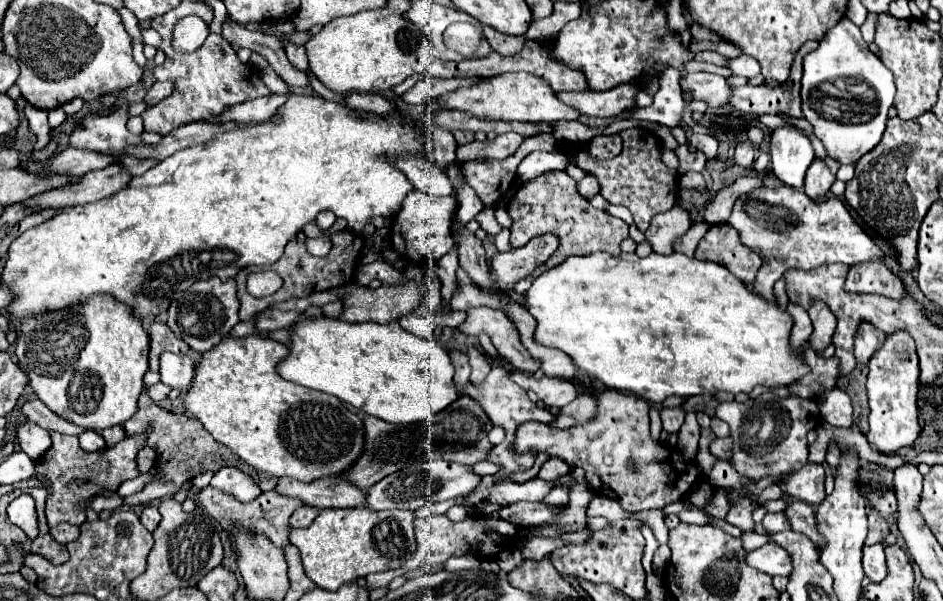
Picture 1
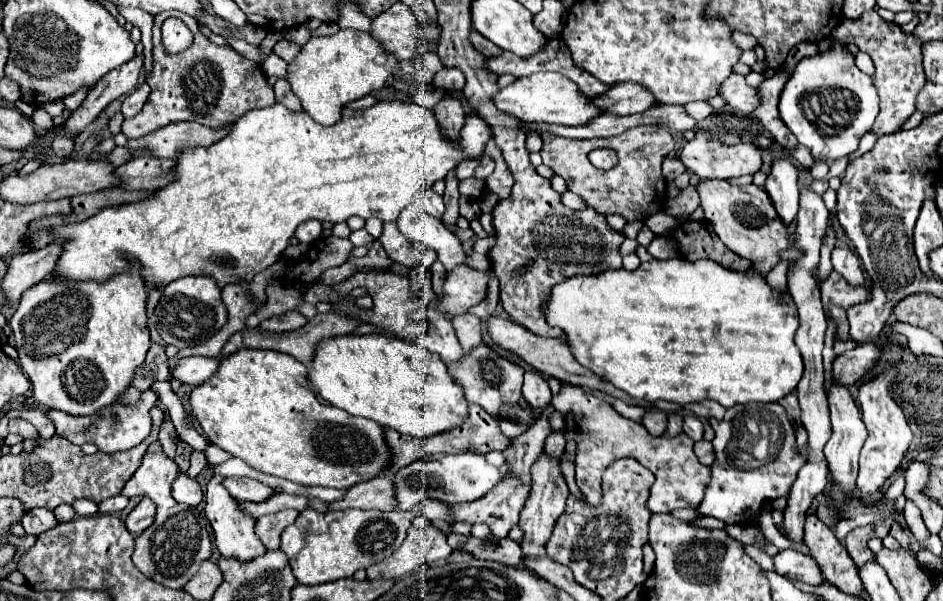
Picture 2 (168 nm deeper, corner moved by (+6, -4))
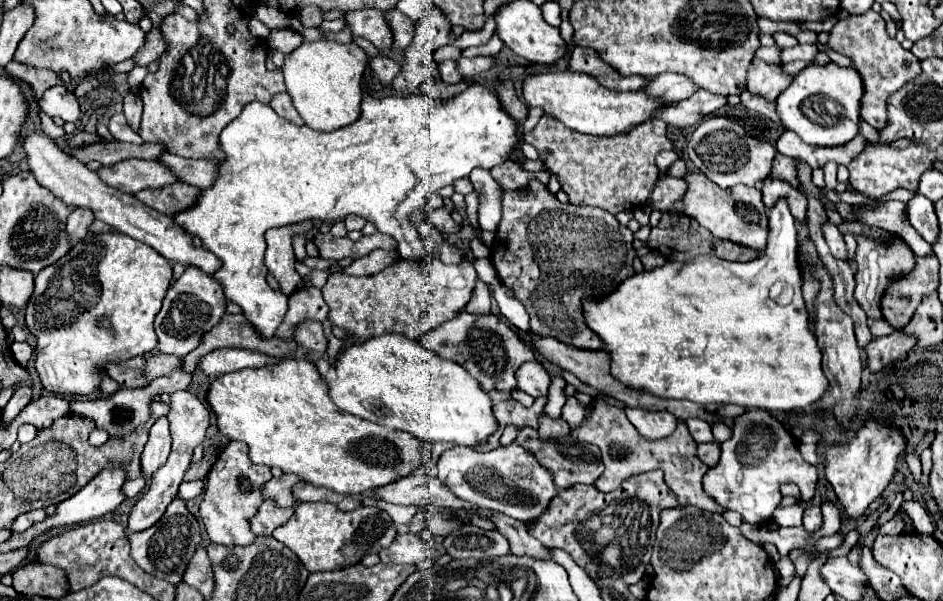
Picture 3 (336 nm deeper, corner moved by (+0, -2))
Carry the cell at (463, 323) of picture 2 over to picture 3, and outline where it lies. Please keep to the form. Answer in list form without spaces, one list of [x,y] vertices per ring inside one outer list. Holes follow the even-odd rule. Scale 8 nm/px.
[[[476,280],[472,298],[466,304],[466,312],[470,312],[470,314],[490,314],[490,290],[488,290],[488,284],[484,284],[482,280]]]

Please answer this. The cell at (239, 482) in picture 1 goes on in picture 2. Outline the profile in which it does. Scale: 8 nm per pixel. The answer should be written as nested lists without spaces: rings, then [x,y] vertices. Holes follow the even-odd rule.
[[[226,478],[222,482],[222,486],[226,490],[230,490],[232,498],[236,500],[246,500],[246,502],[262,502],[264,498],[268,498],[274,490],[258,480],[252,478]]]

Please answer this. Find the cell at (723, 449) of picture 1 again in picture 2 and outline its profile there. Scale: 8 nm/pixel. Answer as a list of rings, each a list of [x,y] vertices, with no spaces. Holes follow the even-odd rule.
[[[700,440],[700,442],[696,442],[696,444],[694,444],[694,452],[696,452],[698,460],[704,462],[706,466],[710,466],[710,464],[714,462],[714,458],[716,458],[716,454],[714,454],[714,446],[712,446],[712,442],[708,442],[708,440]]]

